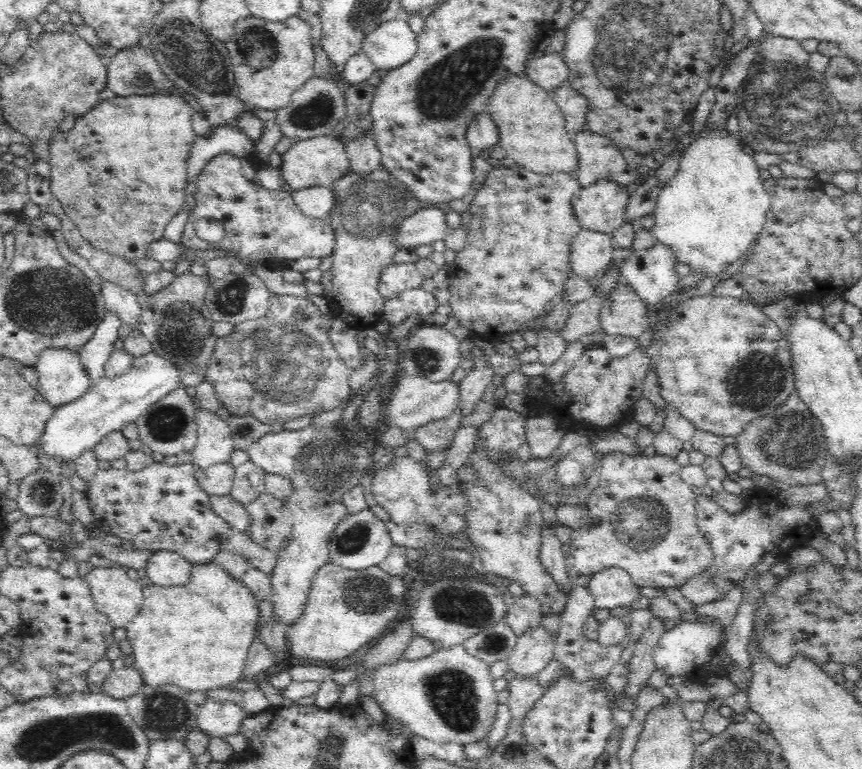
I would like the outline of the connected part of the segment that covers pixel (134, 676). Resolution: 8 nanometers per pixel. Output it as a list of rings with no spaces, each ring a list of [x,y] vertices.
[[[134,664],[113,669],[102,687],[111,697],[123,699],[136,694],[145,684],[143,670]]]

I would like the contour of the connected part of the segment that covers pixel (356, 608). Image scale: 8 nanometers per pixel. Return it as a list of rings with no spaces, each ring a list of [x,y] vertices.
[[[331,561],[326,563],[313,578],[302,616],[296,618],[296,624],[287,632],[290,652],[296,658],[346,658],[396,619],[404,602],[404,590],[402,576],[390,575],[378,565],[352,570]]]

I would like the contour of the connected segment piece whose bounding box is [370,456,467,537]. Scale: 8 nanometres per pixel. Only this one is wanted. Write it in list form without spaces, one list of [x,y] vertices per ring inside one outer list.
[[[410,456],[396,458],[382,466],[380,470],[371,474],[371,493],[378,505],[385,508],[392,521],[398,524],[410,524],[416,520],[429,520],[437,526],[440,533],[453,537],[456,532],[463,532],[463,511],[467,508],[467,501],[458,492],[458,484],[453,486],[452,492],[445,488],[432,487],[424,465],[418,459]]]

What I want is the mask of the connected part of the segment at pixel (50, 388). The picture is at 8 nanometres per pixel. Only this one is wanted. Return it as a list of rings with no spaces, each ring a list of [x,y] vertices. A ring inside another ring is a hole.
[[[46,349],[35,362],[37,386],[34,402],[46,402],[58,410],[81,398],[91,385],[80,365],[80,355],[66,349]]]

